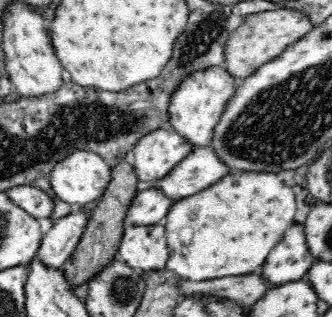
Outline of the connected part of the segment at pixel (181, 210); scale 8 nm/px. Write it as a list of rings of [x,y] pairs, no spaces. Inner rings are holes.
[[[262,173],[262,175],[236,175],[236,179],[232,181],[232,177],[228,175],[226,179],[222,179],[220,183],[207,187],[204,191],[196,193],[185,198],[176,200],[170,207],[168,215],[166,215],[165,236],[170,250],[170,255],[166,267],[180,275],[184,281],[206,281],[206,279],[218,279],[218,277],[228,277],[228,275],[250,275],[250,273],[258,273],[258,269],[262,269],[268,261],[268,253],[274,249],[274,245],[278,245],[286,233],[288,227],[294,225],[294,215],[296,215],[296,195],[292,193],[290,187],[286,187],[276,175],[270,173]]]

